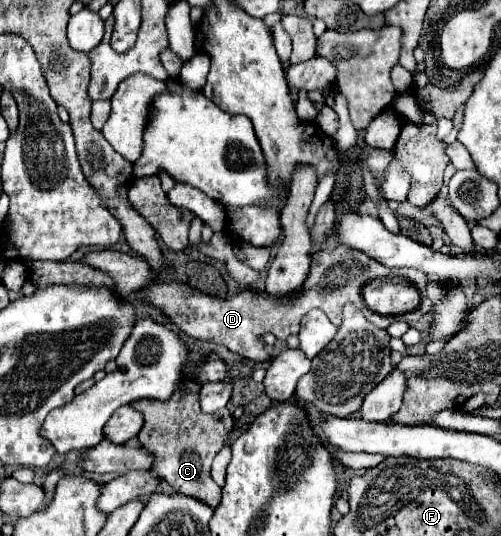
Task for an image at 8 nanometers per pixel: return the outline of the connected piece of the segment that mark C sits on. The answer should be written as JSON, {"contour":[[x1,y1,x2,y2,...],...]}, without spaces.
{"contour":[[176,390,174,396,166,402,160,400,138,400,134,404,144,416,144,425,138,434,140,448,148,450,154,456,152,472,164,478,176,492,198,498,210,508,220,504,220,486,210,478,212,458,222,450,226,432,232,430,232,414,228,408,214,414,204,414,200,410,198,394,180,396]]}

